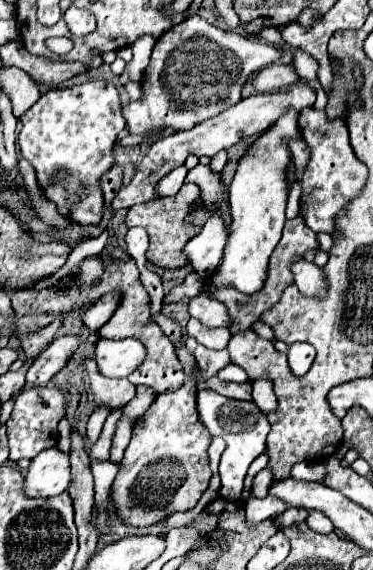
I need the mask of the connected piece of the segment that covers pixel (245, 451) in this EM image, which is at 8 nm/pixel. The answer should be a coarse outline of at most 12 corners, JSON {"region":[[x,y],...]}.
{"region":[[198,392],[198,414],[222,436],[220,496],[240,500],[248,466],[266,448],[254,402]]}

